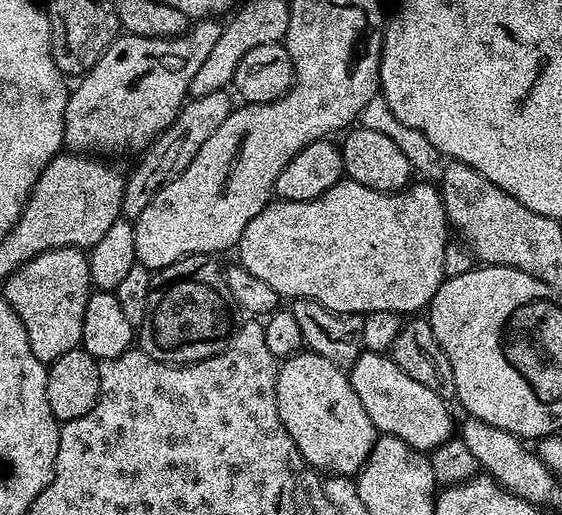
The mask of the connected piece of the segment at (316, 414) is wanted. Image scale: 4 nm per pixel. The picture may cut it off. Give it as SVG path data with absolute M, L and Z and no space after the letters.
M298 351L291 357L284 358L277 366L277 386L275 387L277 406L279 407L279 419L283 419L283 427L287 427L287 435L295 439L295 447L299 447L302 462L325 475L356 475L360 473L365 462L369 460L373 445L379 436L376 427L371 423L371 415L363 411L363 403L359 403L359 395L355 395L355 387L351 387L349 374L342 366L336 365L331 359L323 359L323 355L308 351Z

